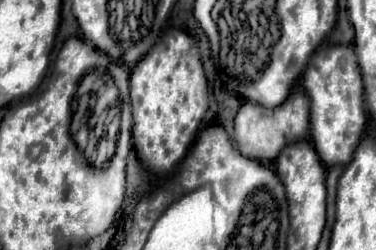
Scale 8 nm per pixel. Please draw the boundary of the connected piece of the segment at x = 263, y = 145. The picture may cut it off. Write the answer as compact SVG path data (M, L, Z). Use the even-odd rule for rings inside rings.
M301 92L291 94L277 108L263 108L255 102L243 102L243 106L239 108L239 112L235 116L235 144L237 144L239 152L261 164L273 164L277 160L279 152L287 144L295 144L299 140L309 138L307 108L309 108L309 100Z

